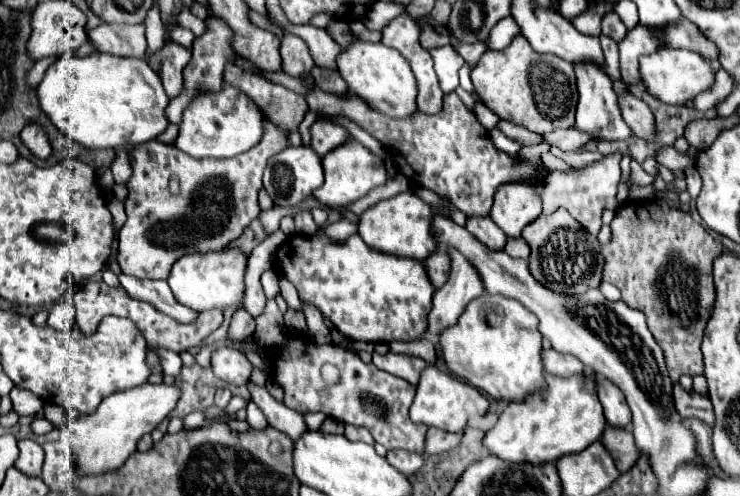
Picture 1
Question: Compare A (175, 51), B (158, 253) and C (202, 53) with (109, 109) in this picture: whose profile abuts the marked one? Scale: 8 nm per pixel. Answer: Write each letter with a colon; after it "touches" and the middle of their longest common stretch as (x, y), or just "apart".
A: touches (159, 78)
B: touches (145, 141)
C: touches (165, 112)

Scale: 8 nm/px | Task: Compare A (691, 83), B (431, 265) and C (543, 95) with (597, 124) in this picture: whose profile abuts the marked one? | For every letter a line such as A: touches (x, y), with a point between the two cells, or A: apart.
A: apart
B: apart
C: touches (577, 93)

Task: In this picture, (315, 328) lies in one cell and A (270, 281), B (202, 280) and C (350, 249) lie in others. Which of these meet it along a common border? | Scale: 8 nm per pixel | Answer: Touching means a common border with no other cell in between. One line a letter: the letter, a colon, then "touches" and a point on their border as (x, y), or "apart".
A: apart
B: apart
C: touches (317, 309)

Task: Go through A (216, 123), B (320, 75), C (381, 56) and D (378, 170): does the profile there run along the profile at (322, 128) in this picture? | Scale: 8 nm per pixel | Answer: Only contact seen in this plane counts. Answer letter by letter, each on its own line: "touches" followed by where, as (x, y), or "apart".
A: apart
B: apart
C: apart
D: touches (336, 147)

